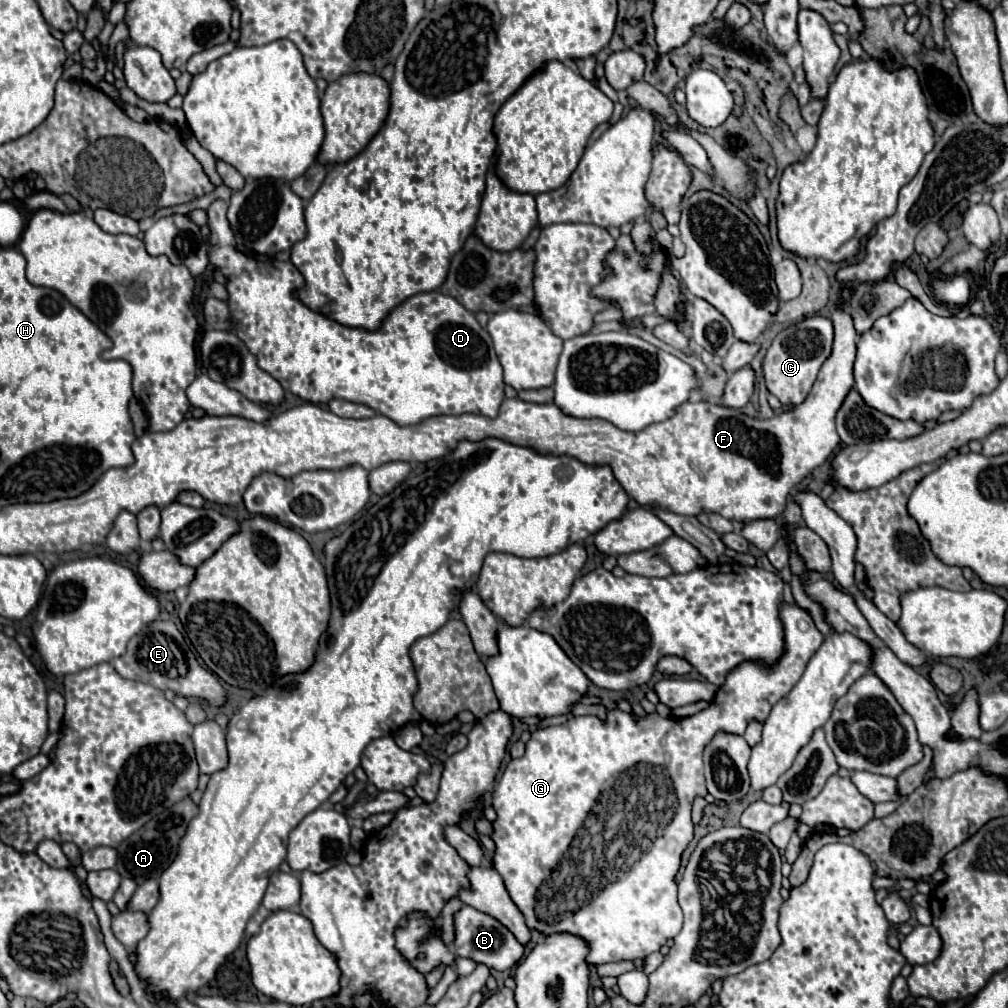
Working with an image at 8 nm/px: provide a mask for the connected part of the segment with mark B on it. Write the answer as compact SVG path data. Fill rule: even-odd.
M462 905L462 909L454 913L454 933L456 933L454 939L456 957L466 957L476 963L484 963L496 971L506 971L514 967L524 955L522 943L500 921L478 909L472 909L470 905Z

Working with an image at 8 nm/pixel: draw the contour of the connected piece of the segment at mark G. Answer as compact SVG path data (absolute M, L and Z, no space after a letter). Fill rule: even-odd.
M784 603L780 605L780 621L784 627L784 653L782 657L774 663L774 665L764 665L758 661L744 661L740 663L736 669L732 669L726 675L726 683L718 689L716 697L712 699L710 707L692 715L692 717L684 717L684 719L674 719L674 717L660 717L656 711L654 713L646 713L644 717L636 715L636 713L626 713L620 709L610 709L606 713L606 721L598 719L596 715L586 715L586 717L574 717L562 725L554 725L554 727L546 727L546 729L538 729L532 733L530 741L526 743L526 753L520 759L512 759L502 777L500 777L500 787L496 785L496 791L492 793L492 807L496 811L496 821L492 821L492 841L496 845L496 851L492 855L492 863L494 869L500 873L500 877L504 879L504 885L512 897L512 901L516 903L516 907L522 911L526 925L530 931L540 931L542 935L552 935L552 933L572 933L580 939L586 941L590 953L586 957L588 965L604 965L604 963L618 963L618 961L634 961L638 957L648 957L654 951L660 951L660 947L668 941L674 939L676 933L680 933L682 929L682 909L678 905L678 883L676 883L676 873L680 869L680 861L682 861L682 853L684 849L690 845L690 841L694 839L694 823L692 823L692 801L696 797L706 797L706 785L704 785L704 775L702 775L702 751L708 745L708 741L712 741L712 737L716 733L736 733L736 735L744 735L748 723L758 721L764 723L772 711L772 707L776 705L776 701L780 701L782 697L786 697L790 693L790 689L798 683L798 679L804 673L806 663L810 661L810 657L814 655L814 651L822 645L822 633L816 629L810 613L806 609L800 609L796 603ZM632 837L646 837L642 849L644 853L638 855L638 861L626 861L626 857L630 857L632 851ZM590 881L594 881L594 889L588 889L588 895L570 895L574 893L574 889L584 889L590 887Z

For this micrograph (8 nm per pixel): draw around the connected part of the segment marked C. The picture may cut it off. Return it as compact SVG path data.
M810 315L786 329L782 329L776 339L772 341L766 357L764 357L764 381L772 395L780 399L784 407L792 407L804 401L804 397L810 393L816 375L822 367L822 363L830 357L834 341L834 327L828 317L822 315Z

